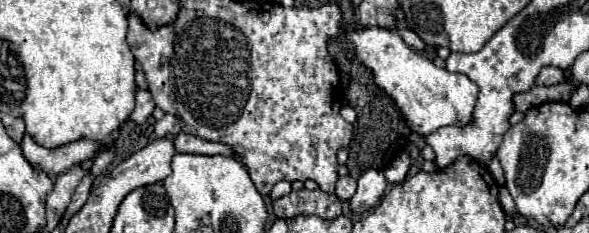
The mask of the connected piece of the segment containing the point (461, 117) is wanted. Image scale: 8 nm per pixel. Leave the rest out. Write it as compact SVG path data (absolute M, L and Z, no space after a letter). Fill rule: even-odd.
M355 28L347 30L345 38L345 48L373 72L377 86L381 86L395 100L405 116L407 126L415 134L429 136L433 134L433 130L439 130L443 126L471 124L479 86L465 74L451 74L445 68L435 66L427 56L407 46L397 32L385 28Z

